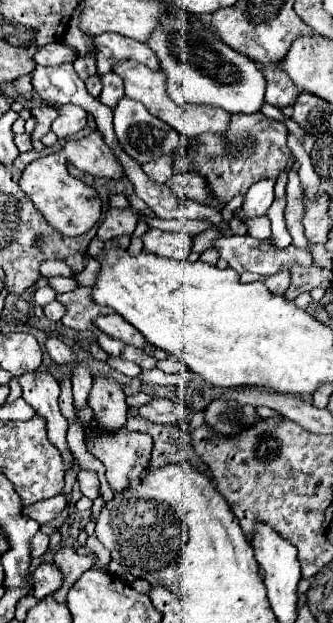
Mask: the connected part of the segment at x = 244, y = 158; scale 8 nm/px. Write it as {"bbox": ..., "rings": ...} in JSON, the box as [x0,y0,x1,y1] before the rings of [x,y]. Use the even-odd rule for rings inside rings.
{"bbox":[173,114,291,204],"rings":[[[233,114],[225,134],[201,134],[193,140],[181,138],[179,150],[173,160],[173,172],[193,170],[207,178],[213,196],[227,204],[233,196],[245,194],[251,184],[263,178],[277,178],[287,168],[291,150],[287,148],[287,126],[273,118],[257,114]],[[223,140],[223,142],[215,142]]]}

